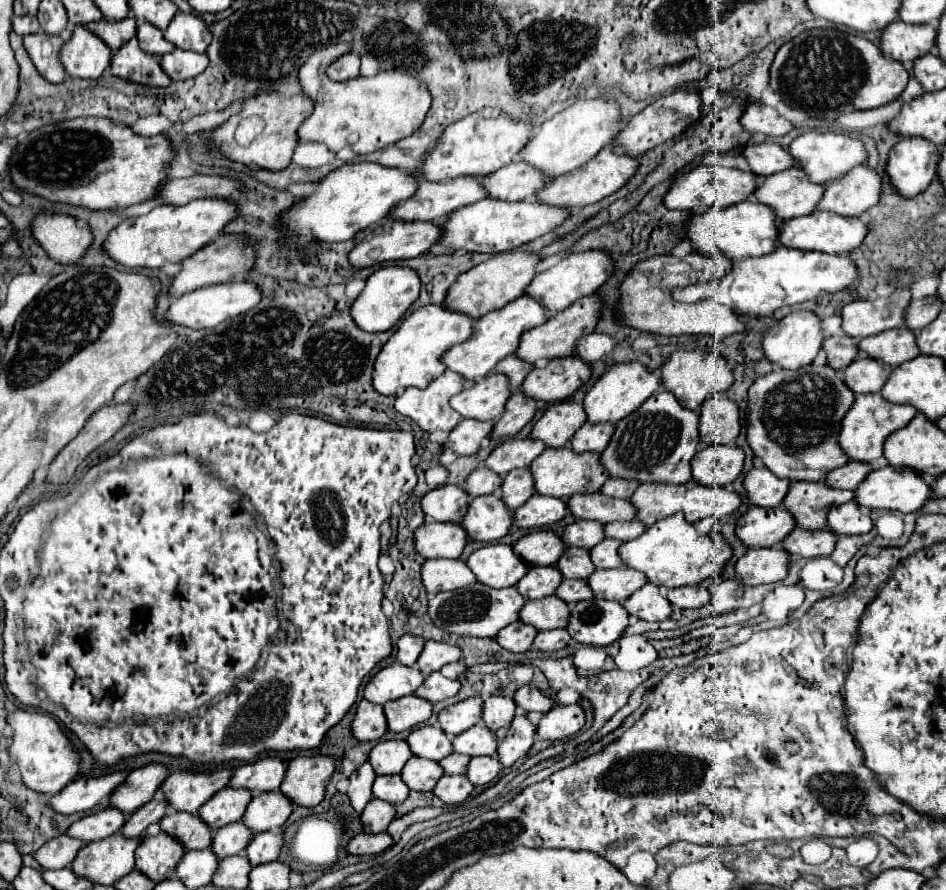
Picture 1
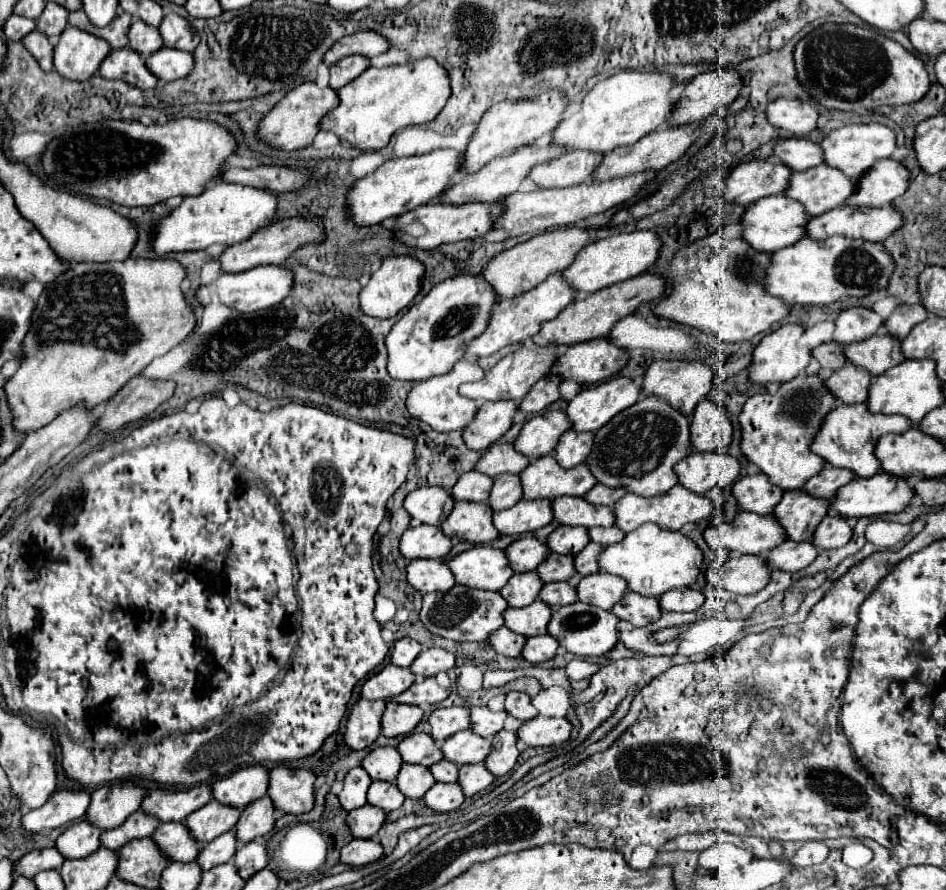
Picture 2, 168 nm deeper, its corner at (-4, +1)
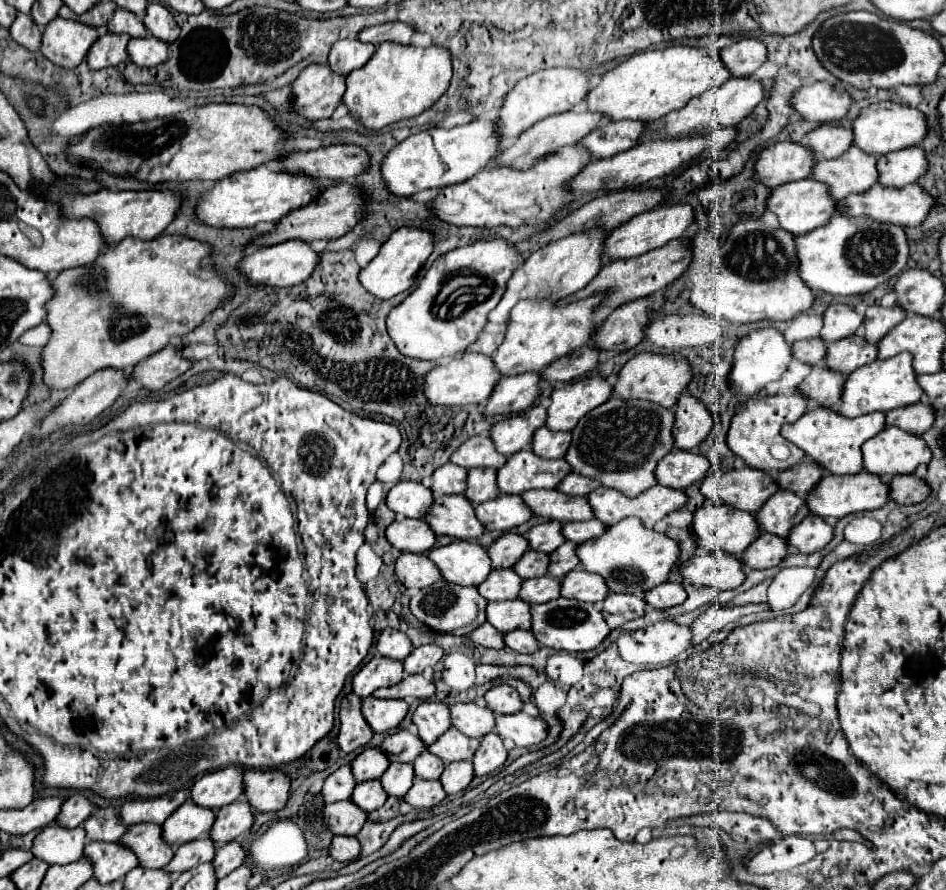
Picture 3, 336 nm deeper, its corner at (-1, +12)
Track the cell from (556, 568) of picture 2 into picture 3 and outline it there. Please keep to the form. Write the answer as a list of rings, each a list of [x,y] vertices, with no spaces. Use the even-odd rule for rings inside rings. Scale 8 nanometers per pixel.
[[[527,550],[513,568],[525,580],[545,576],[549,568],[549,554],[539,554],[539,550]]]

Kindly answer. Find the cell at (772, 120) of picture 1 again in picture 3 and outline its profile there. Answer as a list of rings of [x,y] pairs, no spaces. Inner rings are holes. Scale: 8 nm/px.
[[[827,82],[801,86],[801,90],[795,90],[795,94],[791,94],[791,108],[797,110],[803,120],[819,124],[841,120],[847,114],[849,104],[849,94],[845,90],[837,92],[835,86]]]

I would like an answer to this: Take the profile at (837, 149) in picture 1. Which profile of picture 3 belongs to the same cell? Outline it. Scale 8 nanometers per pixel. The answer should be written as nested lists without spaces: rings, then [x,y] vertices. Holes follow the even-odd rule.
[[[877,102],[863,108],[861,114],[853,120],[851,130],[853,130],[853,144],[859,146],[859,150],[867,150],[867,154],[875,156],[919,144],[927,132],[923,114],[911,106],[901,106],[897,102]]]

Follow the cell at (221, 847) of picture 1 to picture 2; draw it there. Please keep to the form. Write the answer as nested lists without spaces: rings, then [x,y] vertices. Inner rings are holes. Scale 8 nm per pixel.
[[[228,831],[222,837],[216,837],[214,841],[210,841],[210,845],[204,845],[196,857],[196,863],[200,865],[202,871],[208,871],[216,865],[228,863],[232,861],[236,853],[236,841],[234,841],[234,833]]]

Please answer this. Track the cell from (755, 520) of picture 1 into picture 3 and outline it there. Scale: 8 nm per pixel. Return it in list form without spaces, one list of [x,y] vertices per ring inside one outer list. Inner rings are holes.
[[[703,504],[693,518],[693,526],[691,532],[695,536],[695,540],[699,542],[699,546],[707,548],[707,550],[719,550],[719,552],[727,552],[733,556],[743,554],[751,542],[755,542],[755,538],[761,534],[759,524],[755,522],[755,514],[747,514],[741,510],[735,510],[733,506],[727,504]]]

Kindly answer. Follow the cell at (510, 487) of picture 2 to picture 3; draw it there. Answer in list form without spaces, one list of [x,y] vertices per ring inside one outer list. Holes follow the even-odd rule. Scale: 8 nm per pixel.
[[[475,468],[475,470],[469,470],[465,496],[473,504],[481,504],[481,502],[487,502],[491,498],[497,498],[499,488],[497,488],[497,482],[495,482],[495,474],[497,474],[495,468]]]

